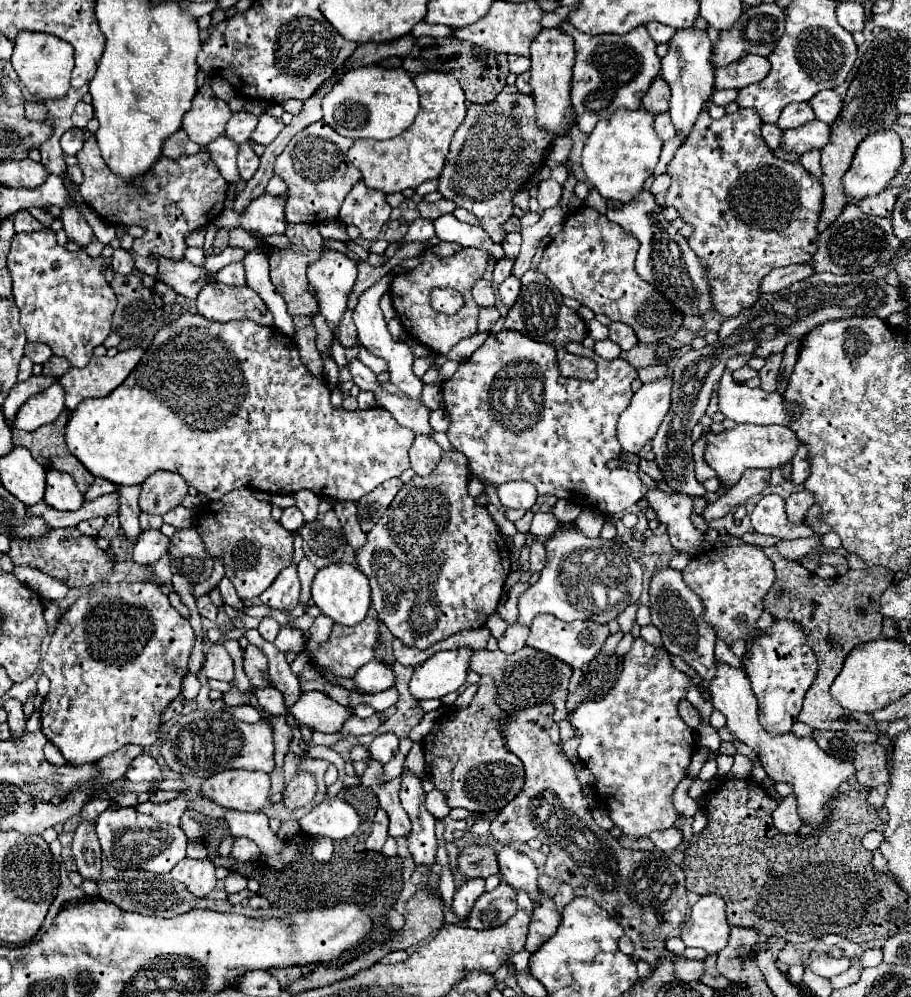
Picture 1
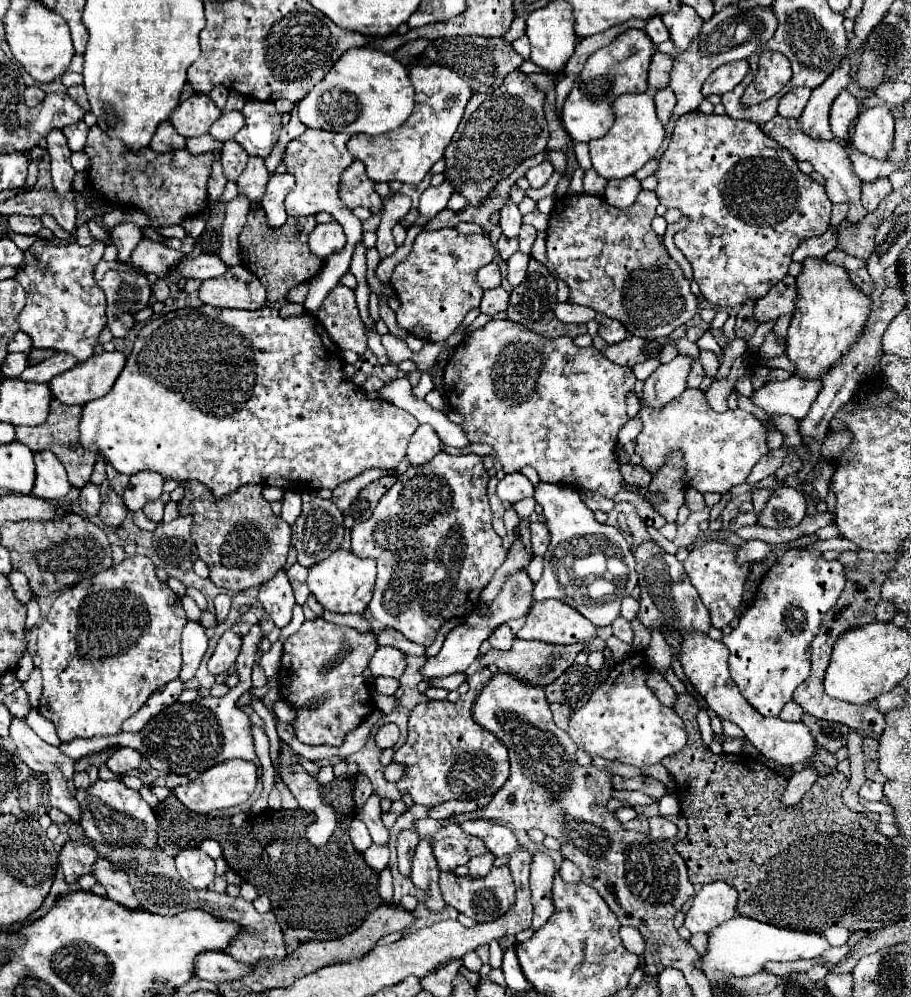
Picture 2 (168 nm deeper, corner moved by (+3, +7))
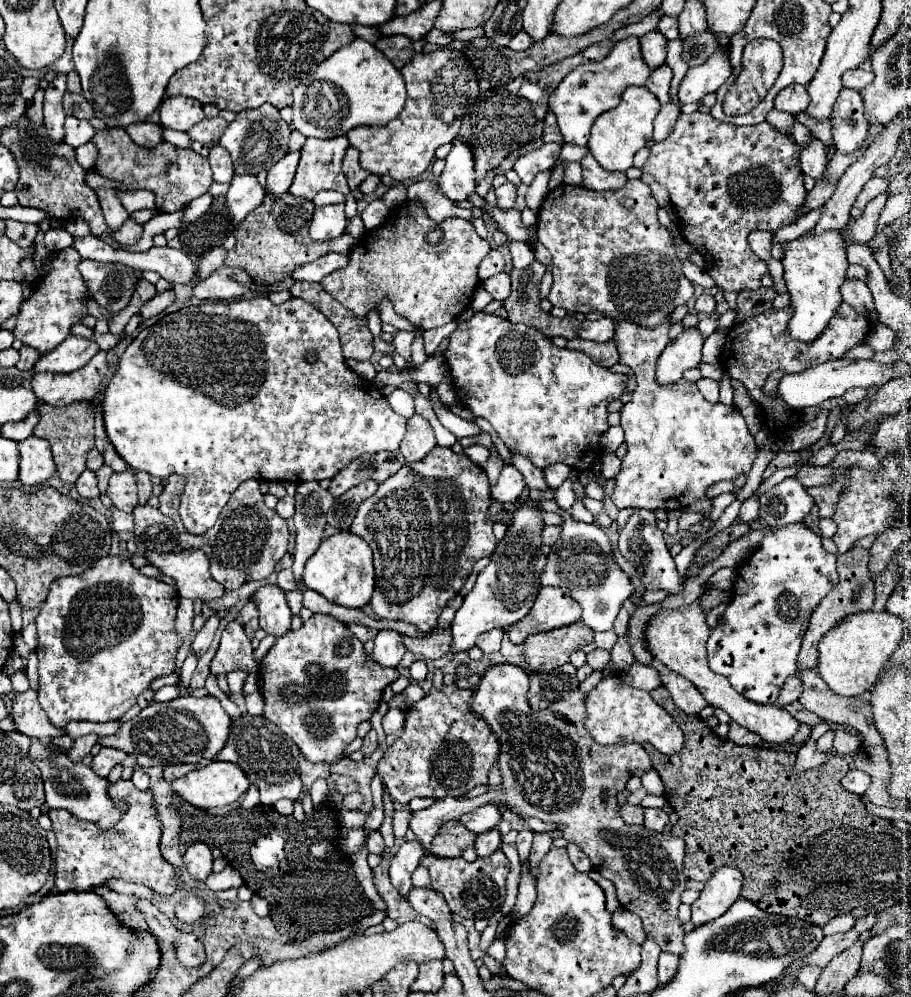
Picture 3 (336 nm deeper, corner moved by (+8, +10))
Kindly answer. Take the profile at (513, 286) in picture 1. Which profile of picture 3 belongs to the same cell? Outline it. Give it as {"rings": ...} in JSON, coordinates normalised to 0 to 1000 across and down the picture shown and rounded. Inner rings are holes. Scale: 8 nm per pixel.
{"rings":[[[560,243],[560,255],[566,271],[577,269],[586,261],[586,253],[577,243]]]}

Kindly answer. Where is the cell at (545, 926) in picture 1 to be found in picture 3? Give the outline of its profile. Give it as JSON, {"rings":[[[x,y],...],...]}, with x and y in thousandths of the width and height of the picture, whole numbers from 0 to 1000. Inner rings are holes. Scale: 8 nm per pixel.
{"rings":[[[591,835],[591,837],[586,837],[584,855],[582,855],[582,877],[584,877],[584,881],[591,881],[593,863],[602,857],[604,851],[606,851],[606,839],[604,839],[602,835]]]}

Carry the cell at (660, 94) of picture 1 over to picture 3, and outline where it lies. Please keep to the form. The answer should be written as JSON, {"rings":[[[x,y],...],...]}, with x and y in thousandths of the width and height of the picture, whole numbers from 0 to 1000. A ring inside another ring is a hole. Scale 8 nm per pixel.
{"rings":[[[711,32],[709,36],[703,38],[705,56],[714,70],[720,70],[731,62],[731,42],[733,40],[724,36],[724,32]]]}

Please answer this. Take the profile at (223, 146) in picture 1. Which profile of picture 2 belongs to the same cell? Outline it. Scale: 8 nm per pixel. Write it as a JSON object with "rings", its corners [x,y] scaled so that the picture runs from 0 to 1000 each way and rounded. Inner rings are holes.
{"rings":[[[229,133],[205,139],[205,151],[212,153],[212,155],[221,155],[221,153],[240,153],[243,147],[245,147],[245,143],[243,143],[243,141],[236,141]]]}

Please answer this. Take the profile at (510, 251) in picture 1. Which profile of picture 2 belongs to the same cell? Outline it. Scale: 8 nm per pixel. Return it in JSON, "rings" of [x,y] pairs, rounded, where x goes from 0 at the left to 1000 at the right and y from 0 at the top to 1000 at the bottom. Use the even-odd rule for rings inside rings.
{"rings":[[[557,200],[557,204],[550,208],[548,216],[550,216],[548,226],[552,230],[552,236],[568,238],[570,230],[572,230],[572,214],[568,210],[568,204],[563,200]]]}

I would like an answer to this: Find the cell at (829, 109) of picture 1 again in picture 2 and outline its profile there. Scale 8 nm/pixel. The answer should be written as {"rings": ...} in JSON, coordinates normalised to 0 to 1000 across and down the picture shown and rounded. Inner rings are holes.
{"rings":[[[923,91],[912,107],[912,131],[921,141],[930,141],[934,129],[939,127],[939,119],[943,117],[943,99],[932,91]]]}

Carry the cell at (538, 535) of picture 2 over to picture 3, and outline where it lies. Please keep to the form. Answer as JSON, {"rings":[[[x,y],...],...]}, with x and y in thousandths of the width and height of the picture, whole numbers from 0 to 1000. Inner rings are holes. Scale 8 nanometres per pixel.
{"rings":[[[597,528],[595,530],[595,546],[606,548],[615,538],[615,528]]]}

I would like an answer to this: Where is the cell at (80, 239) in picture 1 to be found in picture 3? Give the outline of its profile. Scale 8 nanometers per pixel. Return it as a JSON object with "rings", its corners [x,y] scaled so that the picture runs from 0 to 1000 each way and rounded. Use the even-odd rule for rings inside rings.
{"rings":[[[64,74],[59,82],[50,86],[48,94],[48,126],[53,136],[66,144],[70,140],[70,110],[68,110],[68,96],[72,92],[72,74]]]}

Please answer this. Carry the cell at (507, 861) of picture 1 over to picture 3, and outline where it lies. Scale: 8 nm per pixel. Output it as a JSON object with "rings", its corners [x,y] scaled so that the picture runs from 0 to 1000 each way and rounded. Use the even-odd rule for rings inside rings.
{"rings":[[[531,806],[527,808],[523,814],[516,814],[516,816],[509,816],[505,820],[505,824],[523,835],[523,837],[531,837],[536,832],[542,832],[549,828],[549,812],[542,808],[542,806]]]}

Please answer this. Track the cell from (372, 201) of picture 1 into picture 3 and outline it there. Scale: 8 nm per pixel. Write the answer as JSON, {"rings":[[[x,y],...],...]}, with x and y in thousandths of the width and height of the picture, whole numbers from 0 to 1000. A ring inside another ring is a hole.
{"rings":[[[386,146],[380,150],[378,164],[375,164],[375,173],[378,173],[378,177],[382,179],[384,191],[393,191],[393,187],[397,185],[397,181],[402,181],[402,177],[406,175],[406,173],[402,173],[400,169],[395,169],[395,164],[393,164],[393,152],[391,152],[391,148],[386,148]]]}

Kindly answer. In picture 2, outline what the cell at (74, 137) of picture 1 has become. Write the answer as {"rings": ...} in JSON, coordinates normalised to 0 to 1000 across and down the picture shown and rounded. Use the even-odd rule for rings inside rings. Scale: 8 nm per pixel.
{"rings":[[[87,121],[87,123],[80,123],[76,127],[69,129],[74,141],[76,141],[76,149],[78,151],[91,151],[93,147],[93,141],[95,141],[95,133],[98,133],[98,127],[93,121]]]}

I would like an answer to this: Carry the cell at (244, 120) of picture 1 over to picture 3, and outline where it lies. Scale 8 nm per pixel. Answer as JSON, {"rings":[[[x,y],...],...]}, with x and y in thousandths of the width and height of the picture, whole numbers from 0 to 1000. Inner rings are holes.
{"rings":[[[241,116],[239,118],[224,118],[220,124],[211,126],[206,130],[206,134],[209,134],[211,140],[217,140],[217,142],[231,146],[231,144],[237,144],[241,140],[241,136],[246,134],[246,130],[250,126],[252,124],[246,118],[241,118]]]}

